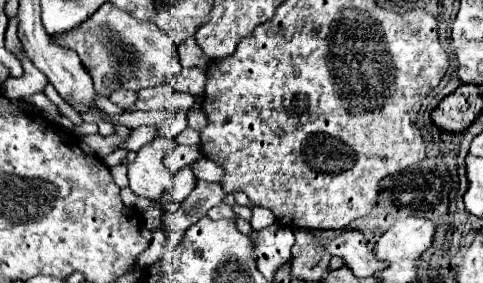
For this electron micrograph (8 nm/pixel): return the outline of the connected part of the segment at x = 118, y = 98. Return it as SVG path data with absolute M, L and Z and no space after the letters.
M123 88L115 90L110 96L112 96L111 101L125 111L128 111L137 99L136 92Z

